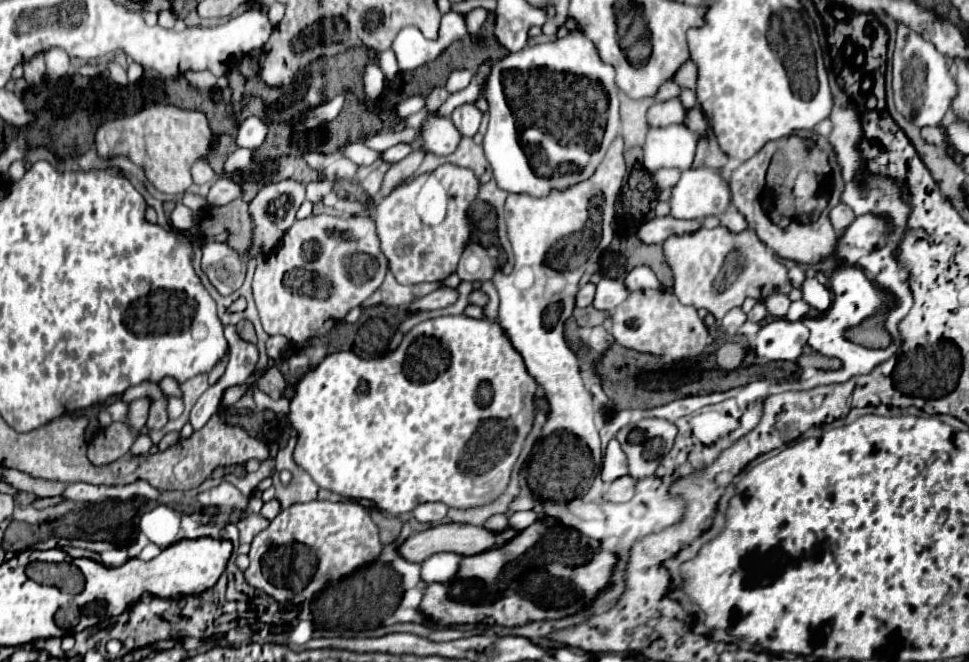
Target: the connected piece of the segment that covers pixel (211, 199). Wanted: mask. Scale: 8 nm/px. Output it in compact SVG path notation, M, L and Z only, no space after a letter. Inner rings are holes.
M217 179L209 193L207 193L207 203L209 205L227 205L229 201L241 197L241 189L237 183L233 183L231 179Z

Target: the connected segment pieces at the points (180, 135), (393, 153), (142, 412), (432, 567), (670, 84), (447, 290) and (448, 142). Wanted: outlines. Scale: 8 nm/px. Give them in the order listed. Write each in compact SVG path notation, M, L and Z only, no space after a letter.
M151 103L134 114L127 114L106 121L97 129L95 145L99 157L109 159L125 155L145 169L147 179L163 193L183 195L191 187L191 165L205 157L213 133L207 117L199 111L187 111L169 104Z
M399 143L399 145L395 145L395 147L391 147L391 149L387 149L387 151L383 153L383 161L385 161L385 163L395 165L395 163L399 163L403 157L407 157L411 151L413 151L413 147L411 147L411 145Z
M137 399L131 403L131 411L129 411L129 423L133 425L135 431L139 431L145 421L147 421L147 413L149 413L149 405L151 401L149 399Z
M437 553L421 563L421 579L429 583L447 583L459 571L459 561L463 557L455 553Z
M667 81L667 83L661 85L655 101L669 101L673 97L679 97L679 93L681 93L681 87L675 85L675 81Z
M441 287L425 297L421 297L419 301L413 301L409 305L411 311L429 311L429 309L443 309L447 305L453 305L459 299L459 291L451 289L451 287Z
M431 113L421 129L421 147L425 151L431 151L435 155L447 155L459 147L459 131L455 129L455 125L451 125L447 117L437 117L435 113Z

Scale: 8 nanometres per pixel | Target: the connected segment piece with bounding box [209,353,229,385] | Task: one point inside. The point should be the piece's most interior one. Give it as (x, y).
(217, 372)

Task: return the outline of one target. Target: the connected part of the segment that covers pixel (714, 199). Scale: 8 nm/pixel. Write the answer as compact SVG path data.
M687 169L681 173L679 183L671 195L671 215L675 219L705 219L709 215L721 215L731 205L731 187L717 169Z

